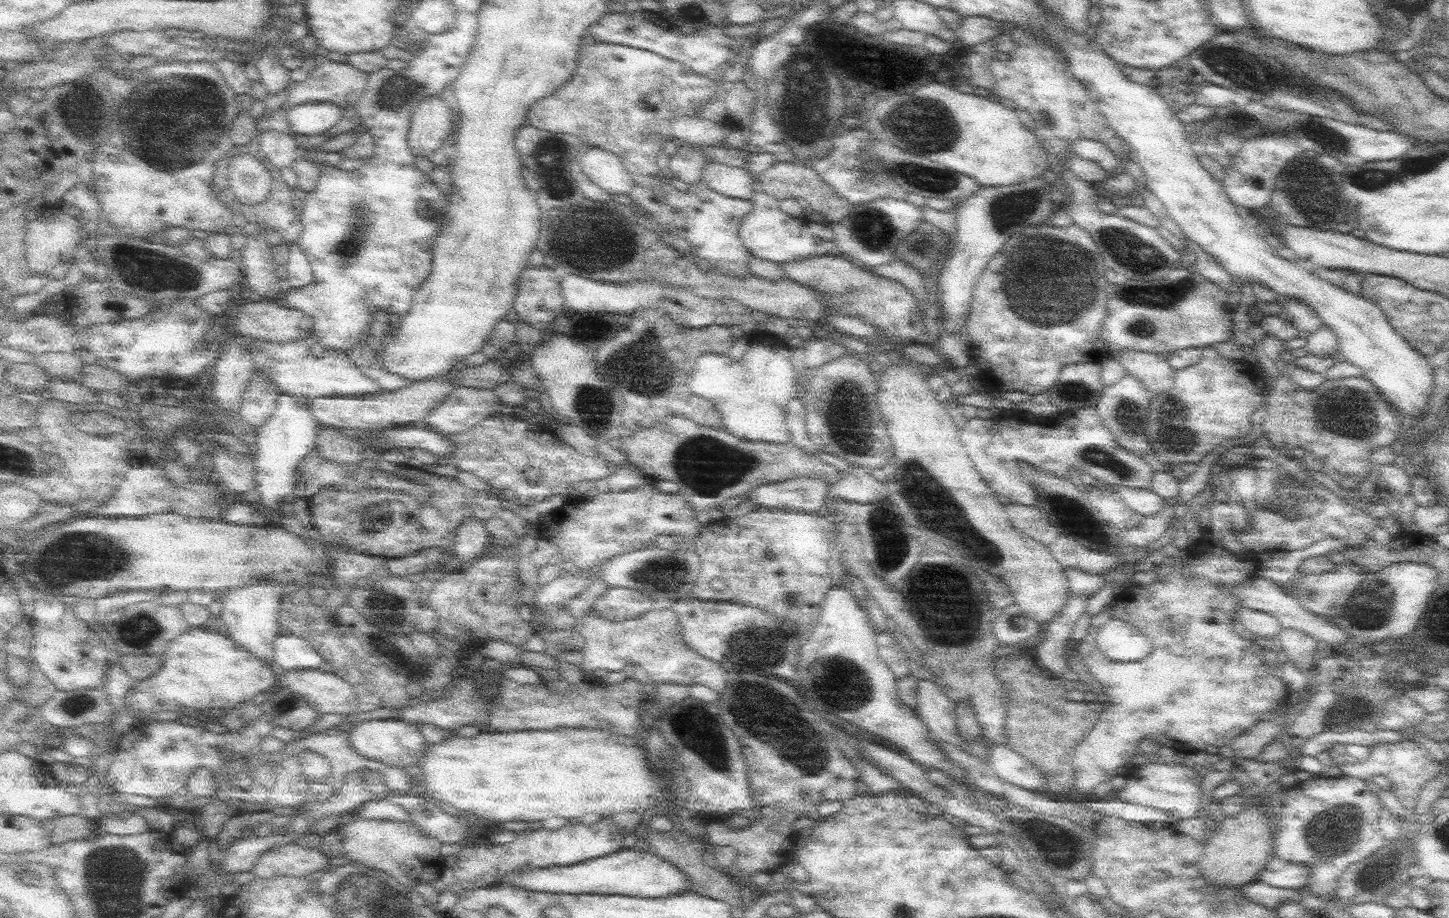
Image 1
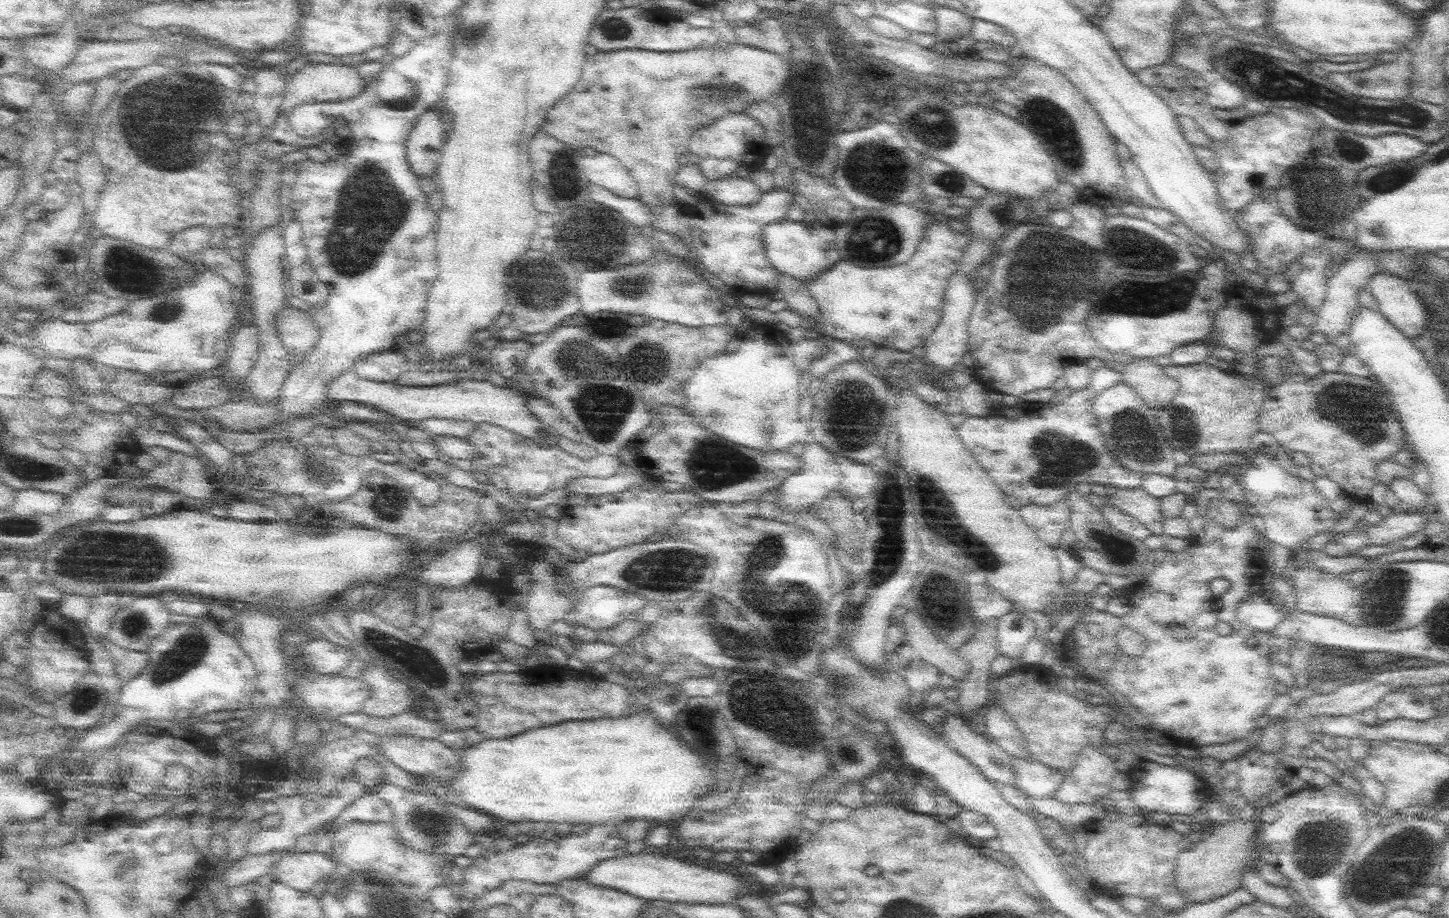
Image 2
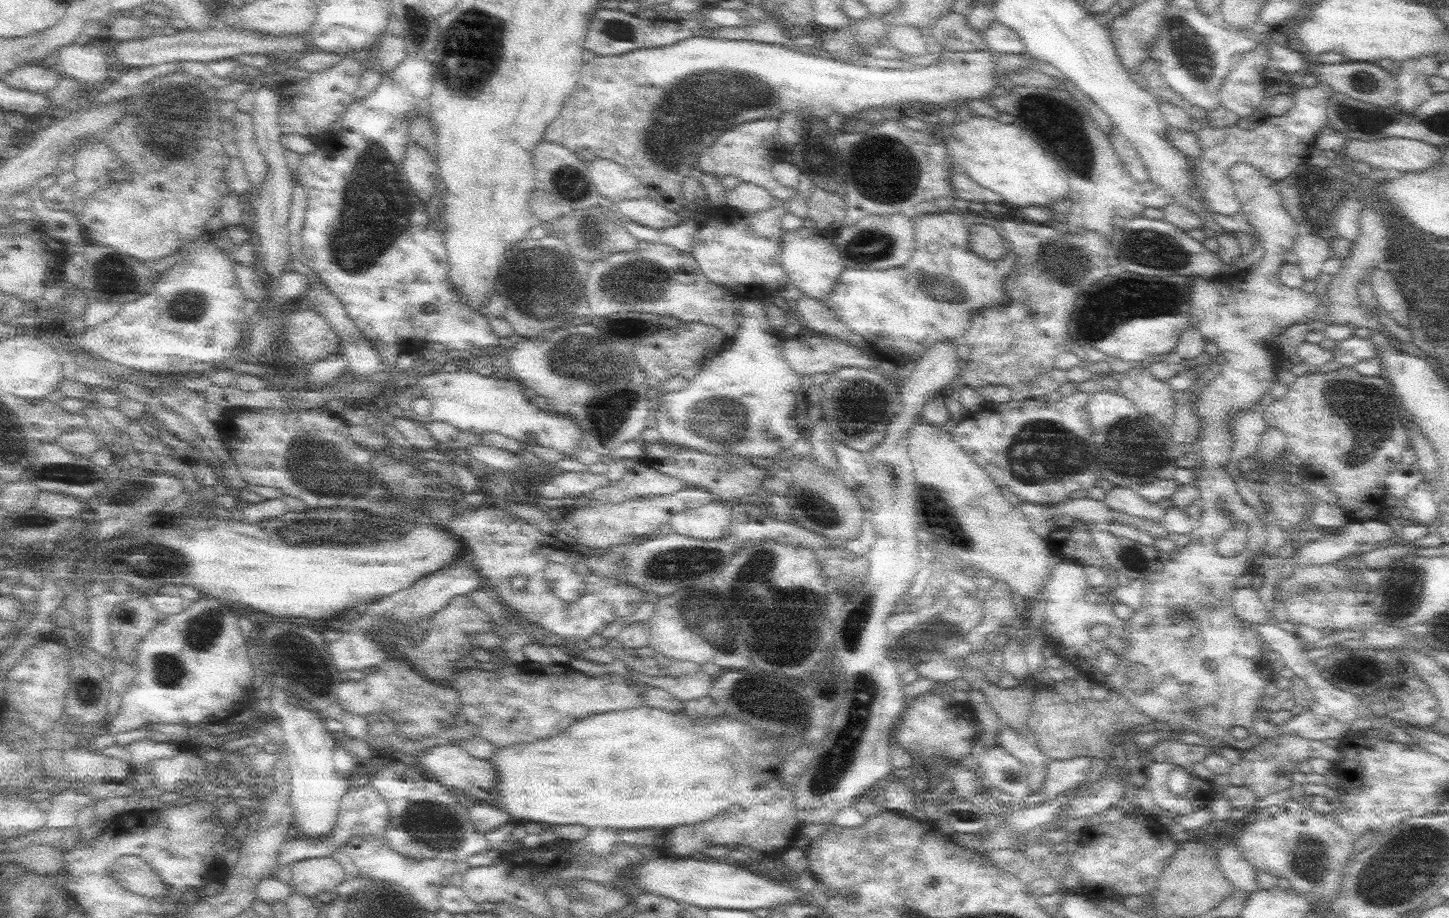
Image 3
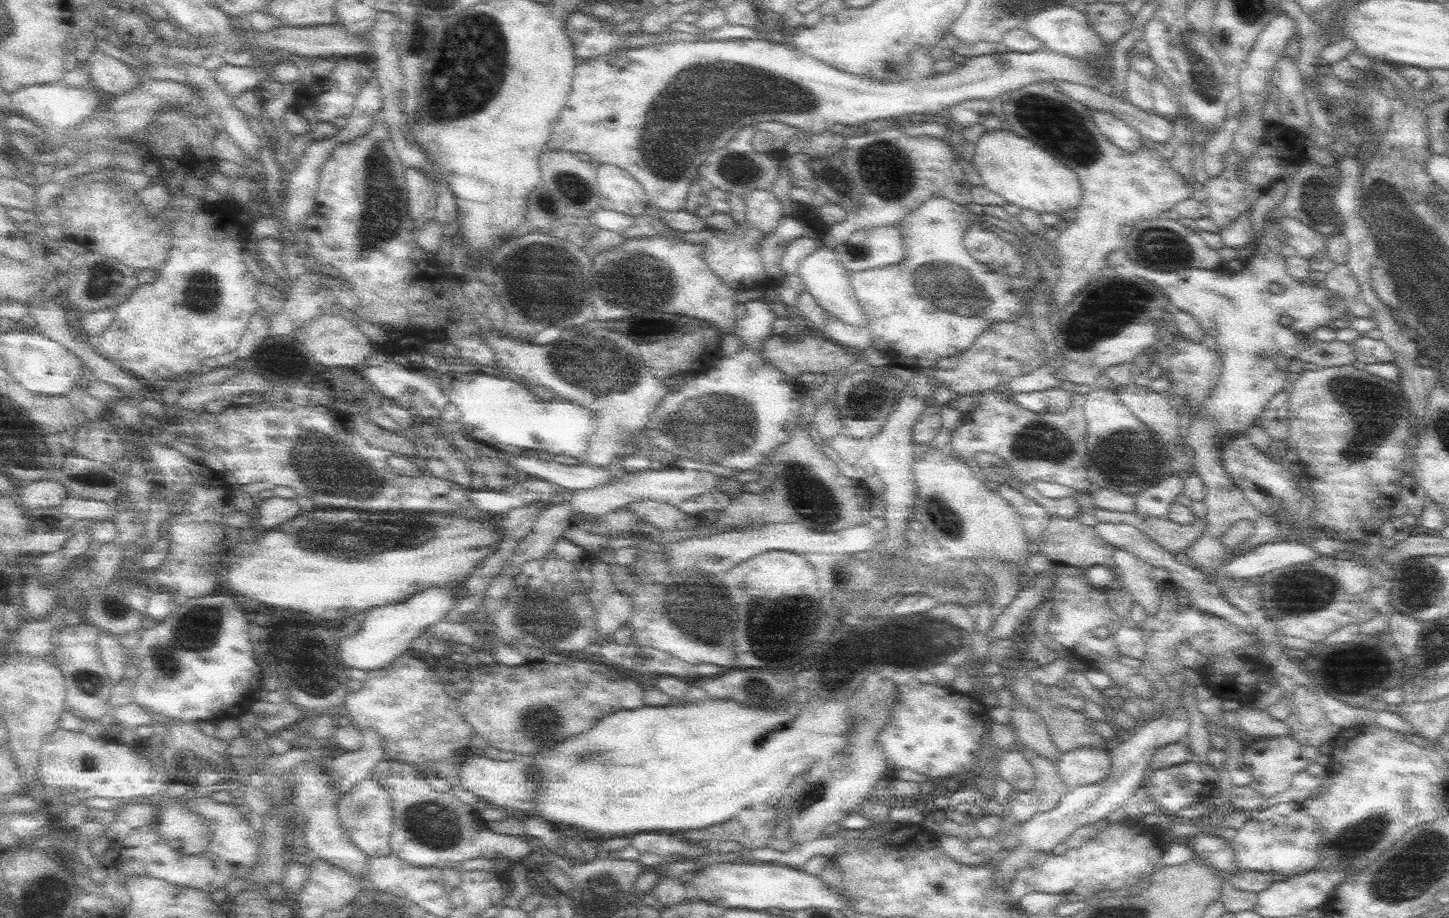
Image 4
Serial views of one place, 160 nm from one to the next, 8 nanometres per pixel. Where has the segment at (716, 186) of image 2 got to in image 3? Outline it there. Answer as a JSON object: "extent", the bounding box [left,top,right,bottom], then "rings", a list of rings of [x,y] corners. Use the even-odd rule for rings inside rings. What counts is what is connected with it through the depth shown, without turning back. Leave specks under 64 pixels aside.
{"extent":[726,182,774,213],"rings":[[[742,182],[738,186],[726,189],[726,205],[736,208],[742,213],[762,213],[769,210],[774,203],[774,197],[763,186]]]}

